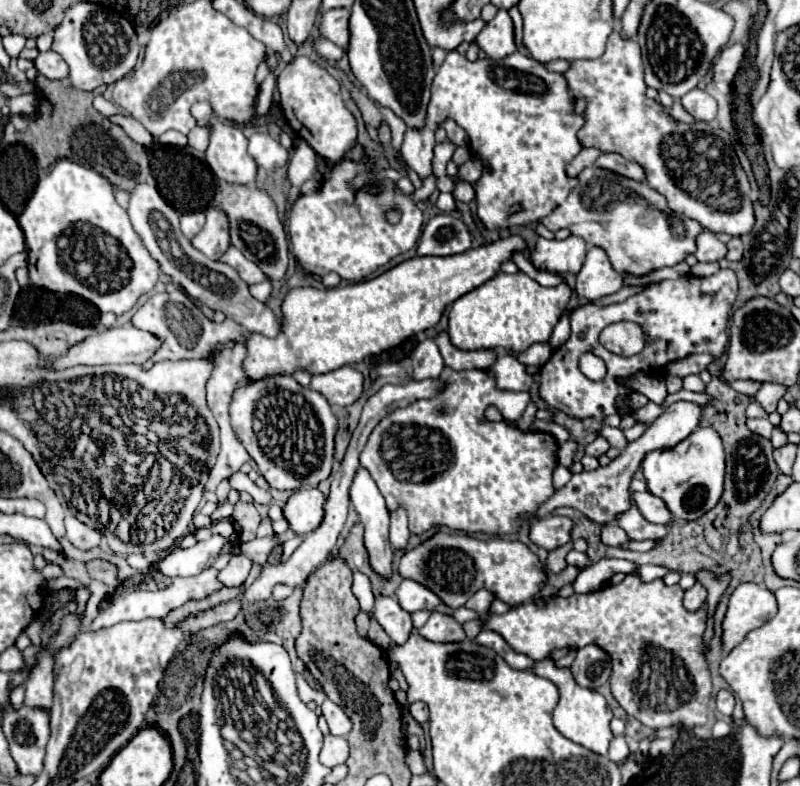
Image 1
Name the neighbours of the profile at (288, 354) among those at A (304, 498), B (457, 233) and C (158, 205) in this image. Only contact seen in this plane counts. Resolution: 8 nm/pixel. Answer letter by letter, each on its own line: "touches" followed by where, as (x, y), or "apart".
A: apart
B: touches (444, 256)
C: touches (264, 334)

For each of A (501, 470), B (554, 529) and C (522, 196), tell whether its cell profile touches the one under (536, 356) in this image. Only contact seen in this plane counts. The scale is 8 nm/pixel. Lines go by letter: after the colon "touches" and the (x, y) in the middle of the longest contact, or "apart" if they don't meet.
A: apart
B: apart
C: apart

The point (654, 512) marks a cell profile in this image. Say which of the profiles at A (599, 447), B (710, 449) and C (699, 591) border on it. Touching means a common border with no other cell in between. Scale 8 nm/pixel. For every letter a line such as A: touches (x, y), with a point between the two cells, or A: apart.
A: apart
B: touches (661, 500)
C: apart

